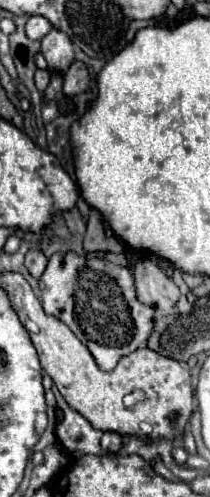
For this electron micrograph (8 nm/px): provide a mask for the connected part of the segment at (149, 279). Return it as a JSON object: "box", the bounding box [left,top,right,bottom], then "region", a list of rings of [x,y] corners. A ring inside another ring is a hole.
{"box":[132,260,178,308],"region":[[[138,260],[132,272],[136,278],[136,292],[140,302],[158,308],[170,308],[178,302],[178,286],[172,282],[170,276],[166,276],[166,272],[154,260]]]}

